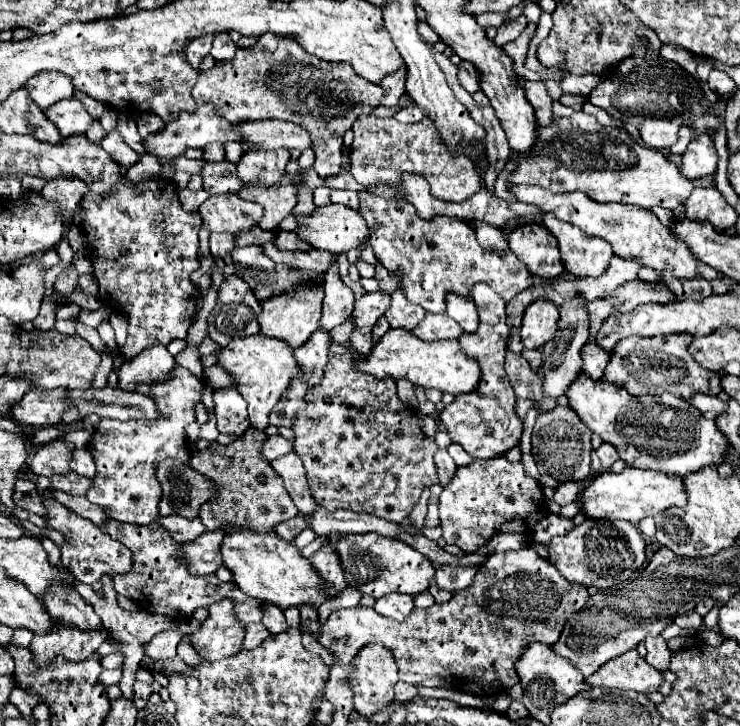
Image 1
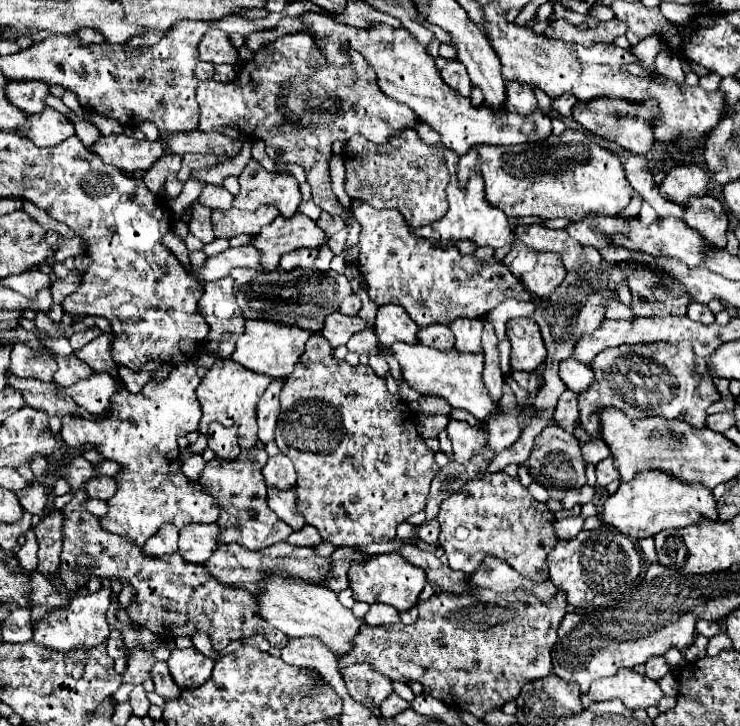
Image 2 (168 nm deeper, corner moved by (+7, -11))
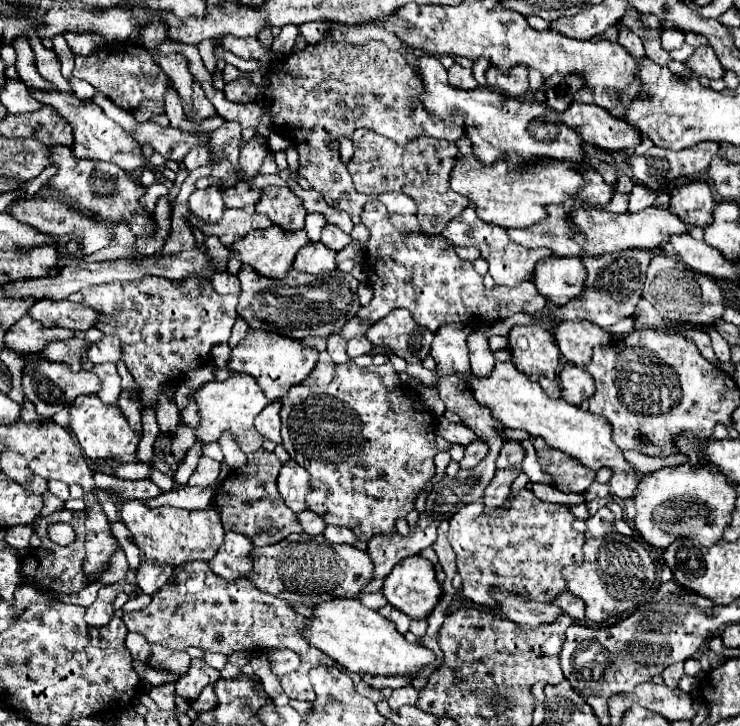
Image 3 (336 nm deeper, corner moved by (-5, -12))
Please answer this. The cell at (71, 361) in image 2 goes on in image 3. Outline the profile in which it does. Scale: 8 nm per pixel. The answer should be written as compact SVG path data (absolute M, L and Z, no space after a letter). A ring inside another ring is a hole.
M96 364L92 366L92 372L102 382L100 400L106 405L117 405L118 394L120 394L120 374L116 372L116 364Z

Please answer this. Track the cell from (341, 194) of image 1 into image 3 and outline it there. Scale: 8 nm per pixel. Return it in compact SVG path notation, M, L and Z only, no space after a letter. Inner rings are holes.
M326 224L324 226L324 232L322 232L322 238L320 238L322 244L326 244L328 248L336 248L336 250L342 250L344 246L348 246L352 242L350 236L346 236L338 226L334 224Z

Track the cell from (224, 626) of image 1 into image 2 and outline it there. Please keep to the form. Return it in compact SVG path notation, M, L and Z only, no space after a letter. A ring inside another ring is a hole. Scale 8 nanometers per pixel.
M174 649L168 671L178 687L200 687L210 679L214 663L216 659L208 659L196 649Z

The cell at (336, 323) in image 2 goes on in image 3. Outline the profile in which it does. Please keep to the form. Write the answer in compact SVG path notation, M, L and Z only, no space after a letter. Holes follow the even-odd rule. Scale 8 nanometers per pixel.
M332 334L332 336L328 336L326 352L332 356L334 362L348 362L350 356L346 354L346 346L348 346L346 338L342 338L340 334Z

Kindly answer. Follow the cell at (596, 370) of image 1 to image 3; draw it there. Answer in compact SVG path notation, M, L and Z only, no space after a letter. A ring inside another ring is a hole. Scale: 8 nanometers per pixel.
M566 364L560 372L562 380L562 398L570 404L582 404L594 392L594 380L584 368L576 368L574 364Z

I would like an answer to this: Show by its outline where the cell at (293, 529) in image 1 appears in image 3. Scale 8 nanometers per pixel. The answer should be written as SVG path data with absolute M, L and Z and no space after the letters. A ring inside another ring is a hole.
M326 526L324 530L324 538L330 542L346 542L346 544L354 544L356 538L348 528L340 528L340 526Z

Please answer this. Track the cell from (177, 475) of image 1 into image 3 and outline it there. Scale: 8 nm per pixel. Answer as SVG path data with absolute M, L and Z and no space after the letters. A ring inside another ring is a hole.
M151 560L143 561L136 572L136 584L144 594L158 592L164 584L168 584L174 570L172 564L159 564Z

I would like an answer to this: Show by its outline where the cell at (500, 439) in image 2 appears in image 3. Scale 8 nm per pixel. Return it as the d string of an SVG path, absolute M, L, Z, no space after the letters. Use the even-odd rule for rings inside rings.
M504 440L500 456L496 460L496 468L508 468L508 466L516 466L524 460L526 450L522 448L522 444L518 440Z

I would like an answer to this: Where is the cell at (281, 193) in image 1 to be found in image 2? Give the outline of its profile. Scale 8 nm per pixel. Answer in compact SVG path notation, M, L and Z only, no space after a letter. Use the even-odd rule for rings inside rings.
M260 207L258 211L240 211L240 209L214 209L212 211L212 227L216 237L232 239L236 235L256 235L264 225L272 223L278 217L274 207Z

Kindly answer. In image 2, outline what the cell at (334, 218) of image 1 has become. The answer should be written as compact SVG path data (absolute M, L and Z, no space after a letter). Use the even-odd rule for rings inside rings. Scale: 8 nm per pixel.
M296 213L292 219L276 217L270 225L262 227L258 235L252 237L252 245L260 253L260 265L274 271L280 257L288 251L300 247L320 247L326 241L324 233L316 227L312 219Z

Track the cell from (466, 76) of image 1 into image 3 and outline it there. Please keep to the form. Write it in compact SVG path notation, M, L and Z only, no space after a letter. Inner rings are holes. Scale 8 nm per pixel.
M452 64L452 68L448 70L448 80L452 86L456 88L462 88L462 90L472 90L476 88L476 80L472 76L472 70L470 68L462 68L460 64Z

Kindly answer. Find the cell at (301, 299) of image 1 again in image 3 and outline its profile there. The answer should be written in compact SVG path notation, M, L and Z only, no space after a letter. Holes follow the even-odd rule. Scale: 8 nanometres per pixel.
M250 328L244 340L240 340L240 344L232 350L232 358L228 366L236 372L246 372L254 376L260 388L264 390L264 394L272 402L276 398L282 398L288 392L288 388L292 388L294 384L300 384L312 372L312 368L316 366L316 360L318 360L318 352L314 348L306 348L296 338Z

